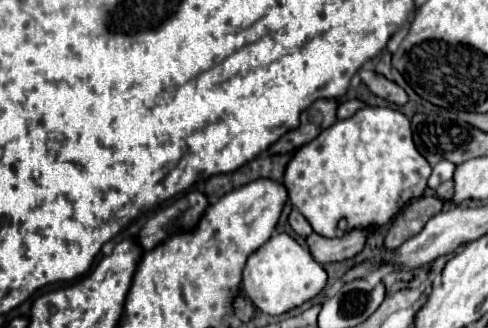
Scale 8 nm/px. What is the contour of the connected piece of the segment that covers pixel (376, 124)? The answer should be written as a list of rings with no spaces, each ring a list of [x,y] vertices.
[[[368,106],[358,110],[352,118],[334,122],[330,128],[322,130],[318,138],[304,144],[286,166],[284,186],[288,188],[290,202],[308,218],[308,222],[312,222],[314,232],[326,238],[338,238],[344,234],[338,228],[340,218],[348,220],[348,230],[380,230],[402,212],[410,200],[420,198],[426,192],[430,174],[432,166],[412,142],[410,120],[398,110]]]

